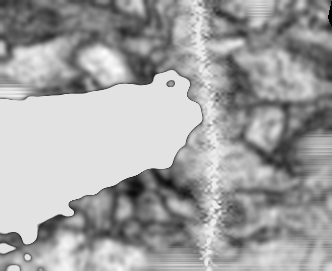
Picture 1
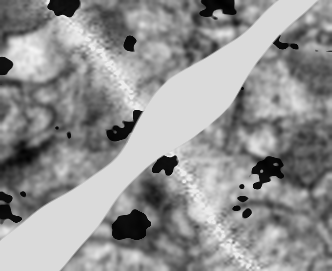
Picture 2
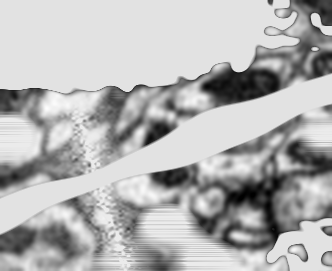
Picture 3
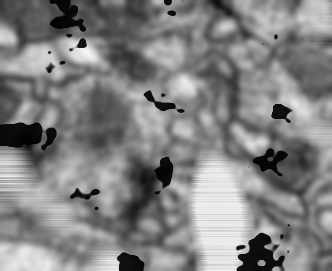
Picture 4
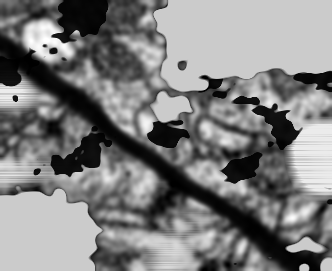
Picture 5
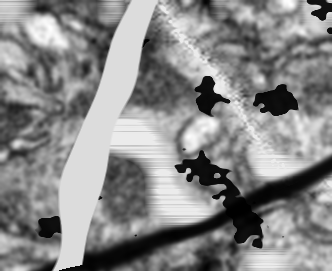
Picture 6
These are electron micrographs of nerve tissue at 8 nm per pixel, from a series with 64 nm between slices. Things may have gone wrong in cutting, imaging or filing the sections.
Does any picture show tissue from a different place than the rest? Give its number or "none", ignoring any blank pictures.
3

